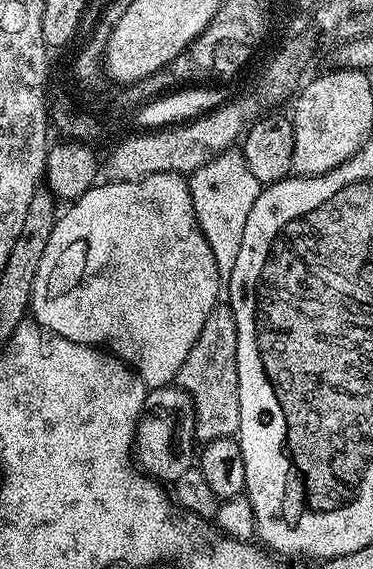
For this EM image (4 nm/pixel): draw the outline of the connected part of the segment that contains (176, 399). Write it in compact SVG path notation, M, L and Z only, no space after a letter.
M178 385L152 387L148 390L143 403L143 412L135 425L134 454L137 463L146 474L162 481L174 484L197 459L197 440L195 437L195 406L191 394Z

